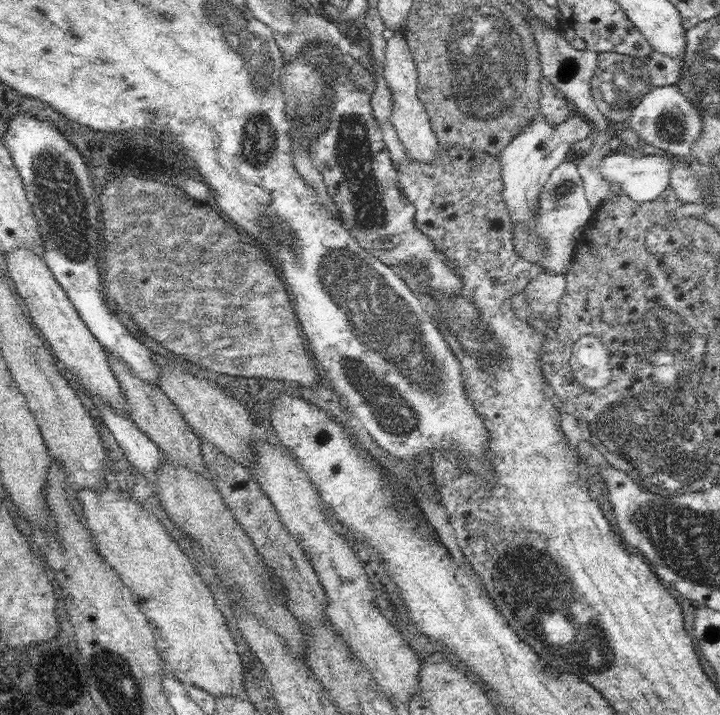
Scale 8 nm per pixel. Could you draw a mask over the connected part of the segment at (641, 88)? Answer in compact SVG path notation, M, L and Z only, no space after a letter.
M616 51L602 52L598 56L598 66L591 80L592 96L608 122L624 122L650 88L650 71L643 59Z

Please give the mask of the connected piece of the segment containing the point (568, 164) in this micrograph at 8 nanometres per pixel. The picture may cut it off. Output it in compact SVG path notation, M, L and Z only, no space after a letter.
M564 161L552 170L538 196L538 212L534 218L534 229L538 237L547 246L547 256L538 262L538 267L556 274L570 273L572 258L578 248L577 237L580 231L589 224L594 212L588 203L581 174L574 161Z

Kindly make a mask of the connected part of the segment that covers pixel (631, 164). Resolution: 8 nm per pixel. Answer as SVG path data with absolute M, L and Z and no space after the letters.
M613 152L598 164L609 183L618 183L621 190L636 202L650 202L670 187L672 160L664 156L634 157L626 152Z

